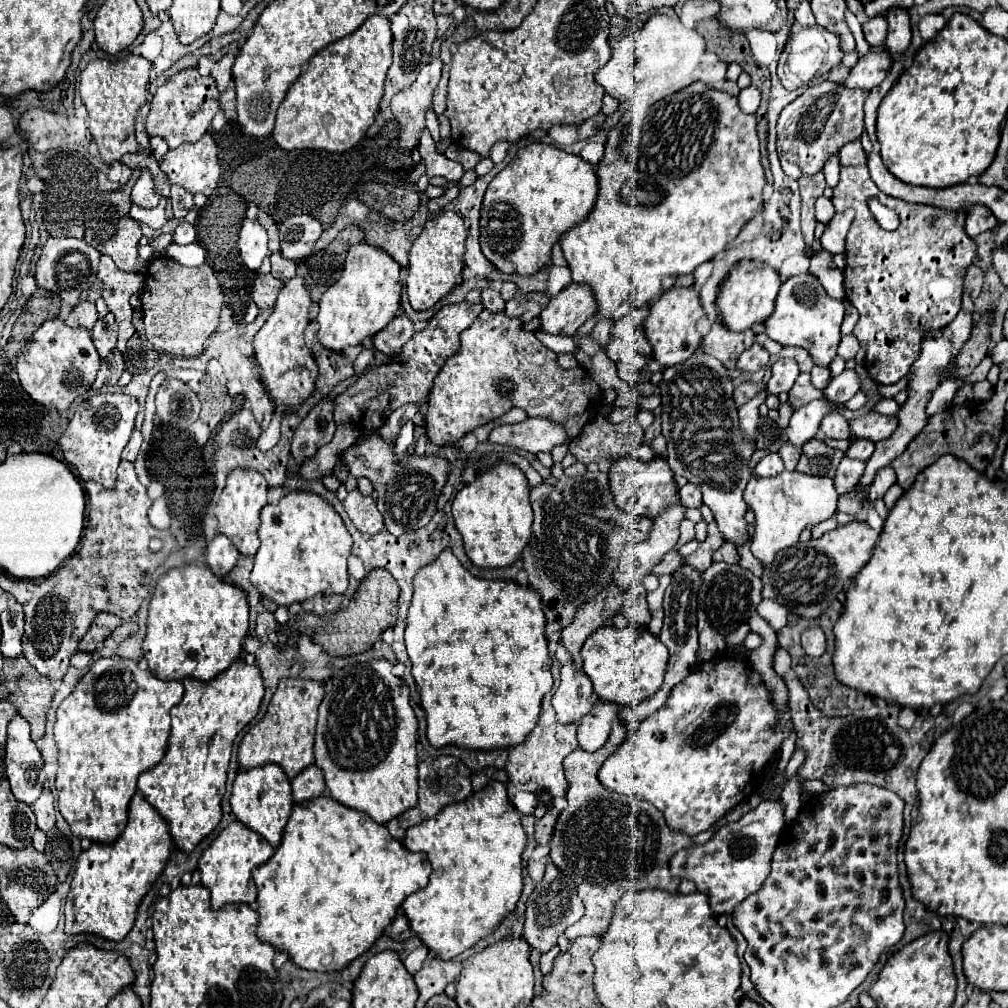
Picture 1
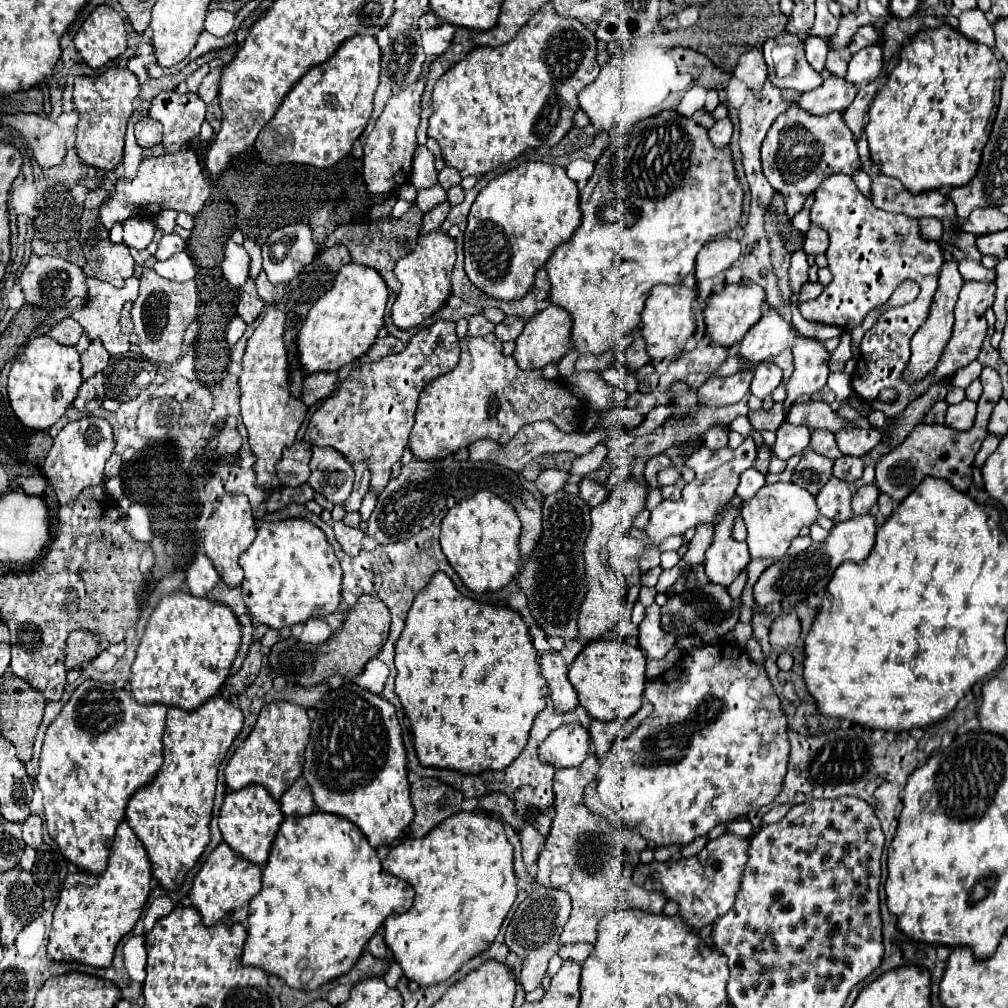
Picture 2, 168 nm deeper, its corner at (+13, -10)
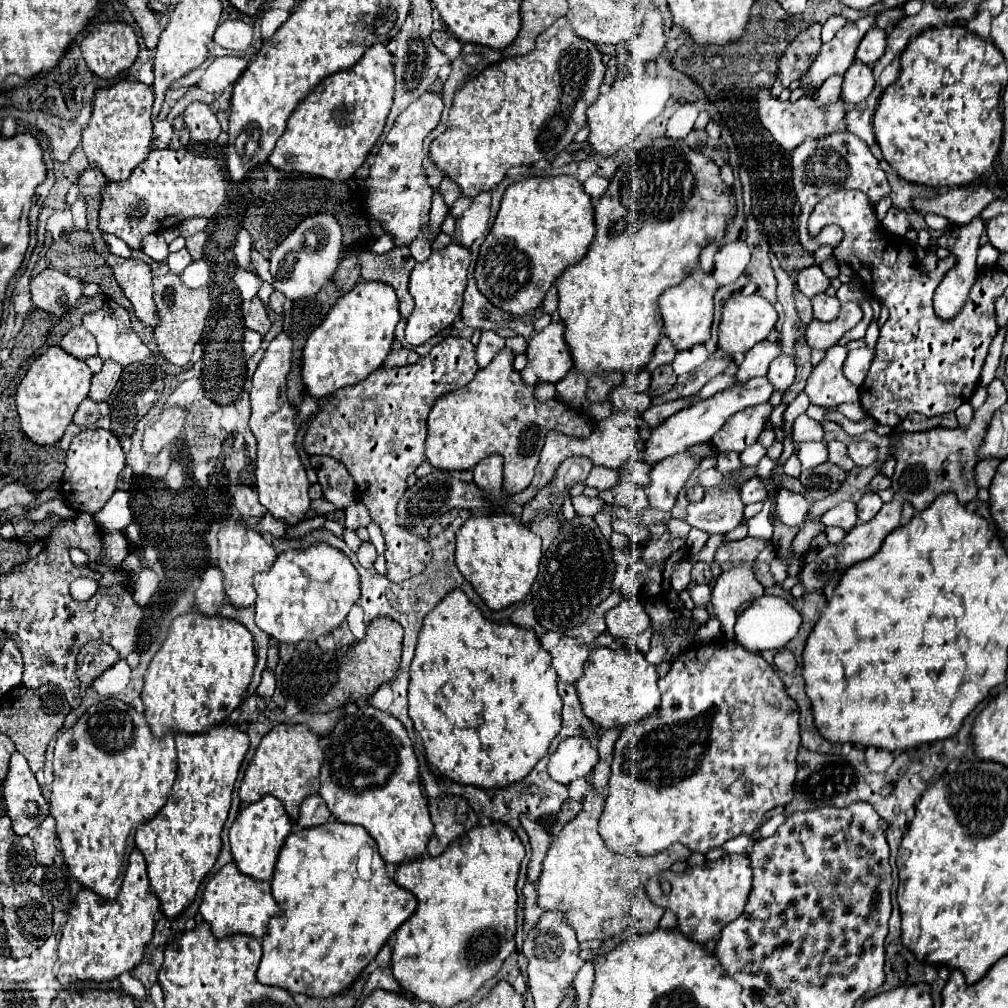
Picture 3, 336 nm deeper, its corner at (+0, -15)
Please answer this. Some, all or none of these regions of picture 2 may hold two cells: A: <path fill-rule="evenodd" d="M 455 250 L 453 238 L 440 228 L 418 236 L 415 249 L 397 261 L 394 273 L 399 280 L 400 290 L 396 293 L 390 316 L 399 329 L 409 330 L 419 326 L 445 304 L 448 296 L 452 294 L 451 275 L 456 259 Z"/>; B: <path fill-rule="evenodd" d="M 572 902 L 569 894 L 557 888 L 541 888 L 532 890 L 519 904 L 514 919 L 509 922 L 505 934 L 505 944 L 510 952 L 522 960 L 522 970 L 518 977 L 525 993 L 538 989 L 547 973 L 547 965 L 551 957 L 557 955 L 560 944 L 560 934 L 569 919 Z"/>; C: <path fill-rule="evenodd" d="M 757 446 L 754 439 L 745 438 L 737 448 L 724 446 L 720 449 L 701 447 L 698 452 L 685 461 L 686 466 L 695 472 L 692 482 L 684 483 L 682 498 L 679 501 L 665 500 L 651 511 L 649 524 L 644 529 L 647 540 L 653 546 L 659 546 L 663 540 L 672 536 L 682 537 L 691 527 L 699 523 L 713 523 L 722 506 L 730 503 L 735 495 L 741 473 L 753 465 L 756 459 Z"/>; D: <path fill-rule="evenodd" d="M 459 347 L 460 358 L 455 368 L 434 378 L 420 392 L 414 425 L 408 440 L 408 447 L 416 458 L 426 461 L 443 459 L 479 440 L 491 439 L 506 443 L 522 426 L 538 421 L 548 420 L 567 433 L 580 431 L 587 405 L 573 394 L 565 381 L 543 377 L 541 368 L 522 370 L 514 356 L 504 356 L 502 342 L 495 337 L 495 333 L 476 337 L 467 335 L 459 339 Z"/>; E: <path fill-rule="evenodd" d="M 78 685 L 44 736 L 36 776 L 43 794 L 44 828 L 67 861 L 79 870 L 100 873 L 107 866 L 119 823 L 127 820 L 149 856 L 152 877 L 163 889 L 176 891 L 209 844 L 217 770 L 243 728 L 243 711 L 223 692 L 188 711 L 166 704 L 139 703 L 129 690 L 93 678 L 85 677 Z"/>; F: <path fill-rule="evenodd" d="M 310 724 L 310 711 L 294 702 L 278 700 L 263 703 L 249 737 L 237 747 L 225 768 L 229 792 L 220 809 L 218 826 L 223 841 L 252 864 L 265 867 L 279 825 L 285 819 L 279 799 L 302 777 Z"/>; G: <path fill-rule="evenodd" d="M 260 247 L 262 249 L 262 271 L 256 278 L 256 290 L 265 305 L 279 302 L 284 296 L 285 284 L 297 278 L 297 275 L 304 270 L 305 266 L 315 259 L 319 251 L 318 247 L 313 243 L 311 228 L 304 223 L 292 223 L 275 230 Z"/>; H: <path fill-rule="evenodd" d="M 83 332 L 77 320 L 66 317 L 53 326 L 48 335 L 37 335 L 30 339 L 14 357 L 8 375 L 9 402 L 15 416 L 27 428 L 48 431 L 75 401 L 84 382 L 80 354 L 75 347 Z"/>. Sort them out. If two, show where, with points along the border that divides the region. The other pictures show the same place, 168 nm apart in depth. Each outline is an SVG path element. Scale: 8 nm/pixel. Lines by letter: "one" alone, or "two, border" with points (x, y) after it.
A: one
B: one
C: one
D: one
E: two, border (168, 707), (161, 737), (162, 763), (152, 779), (128, 798), (124, 819)
F: two, border (229, 791), (240, 789), (251, 783), (258, 783), (278, 801)
G: two, border (262, 271), (265, 272), (266, 277), (272, 283), (278, 284), (282, 282), (284, 284)
H: two, border (48, 335), (62, 344), (74, 346)

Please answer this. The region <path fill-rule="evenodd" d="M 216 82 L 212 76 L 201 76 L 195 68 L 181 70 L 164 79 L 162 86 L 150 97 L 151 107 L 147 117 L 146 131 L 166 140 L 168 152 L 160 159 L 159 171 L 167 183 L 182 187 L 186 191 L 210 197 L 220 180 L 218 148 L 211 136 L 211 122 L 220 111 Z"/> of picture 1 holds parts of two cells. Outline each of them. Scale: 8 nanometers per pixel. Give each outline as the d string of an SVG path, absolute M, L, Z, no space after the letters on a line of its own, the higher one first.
M195 68L181 70L164 79L162 86L150 97L151 107L147 117L146 131L166 140L169 148L178 148L181 144L195 143L212 131L211 122L220 111L216 82L212 76L201 76Z
M211 132L202 136L198 142L181 144L178 148L169 148L164 157L160 159L158 166L159 171L162 171L164 178L167 179L167 183L175 187L182 187L193 195L204 194L210 197L220 180L218 148L214 144Z

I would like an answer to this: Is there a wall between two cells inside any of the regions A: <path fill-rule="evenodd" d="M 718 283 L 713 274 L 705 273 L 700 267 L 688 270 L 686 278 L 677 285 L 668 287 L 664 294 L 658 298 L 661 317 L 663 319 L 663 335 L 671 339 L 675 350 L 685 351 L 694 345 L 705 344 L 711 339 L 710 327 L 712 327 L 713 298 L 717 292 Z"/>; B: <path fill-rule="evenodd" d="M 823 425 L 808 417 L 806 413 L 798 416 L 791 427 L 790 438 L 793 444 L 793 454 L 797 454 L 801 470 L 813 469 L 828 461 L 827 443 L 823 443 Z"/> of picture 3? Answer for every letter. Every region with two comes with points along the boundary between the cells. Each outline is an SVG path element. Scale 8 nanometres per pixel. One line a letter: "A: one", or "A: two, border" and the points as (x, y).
A: one
B: two, border (822, 442), (804, 441), (798, 447), (797, 454)

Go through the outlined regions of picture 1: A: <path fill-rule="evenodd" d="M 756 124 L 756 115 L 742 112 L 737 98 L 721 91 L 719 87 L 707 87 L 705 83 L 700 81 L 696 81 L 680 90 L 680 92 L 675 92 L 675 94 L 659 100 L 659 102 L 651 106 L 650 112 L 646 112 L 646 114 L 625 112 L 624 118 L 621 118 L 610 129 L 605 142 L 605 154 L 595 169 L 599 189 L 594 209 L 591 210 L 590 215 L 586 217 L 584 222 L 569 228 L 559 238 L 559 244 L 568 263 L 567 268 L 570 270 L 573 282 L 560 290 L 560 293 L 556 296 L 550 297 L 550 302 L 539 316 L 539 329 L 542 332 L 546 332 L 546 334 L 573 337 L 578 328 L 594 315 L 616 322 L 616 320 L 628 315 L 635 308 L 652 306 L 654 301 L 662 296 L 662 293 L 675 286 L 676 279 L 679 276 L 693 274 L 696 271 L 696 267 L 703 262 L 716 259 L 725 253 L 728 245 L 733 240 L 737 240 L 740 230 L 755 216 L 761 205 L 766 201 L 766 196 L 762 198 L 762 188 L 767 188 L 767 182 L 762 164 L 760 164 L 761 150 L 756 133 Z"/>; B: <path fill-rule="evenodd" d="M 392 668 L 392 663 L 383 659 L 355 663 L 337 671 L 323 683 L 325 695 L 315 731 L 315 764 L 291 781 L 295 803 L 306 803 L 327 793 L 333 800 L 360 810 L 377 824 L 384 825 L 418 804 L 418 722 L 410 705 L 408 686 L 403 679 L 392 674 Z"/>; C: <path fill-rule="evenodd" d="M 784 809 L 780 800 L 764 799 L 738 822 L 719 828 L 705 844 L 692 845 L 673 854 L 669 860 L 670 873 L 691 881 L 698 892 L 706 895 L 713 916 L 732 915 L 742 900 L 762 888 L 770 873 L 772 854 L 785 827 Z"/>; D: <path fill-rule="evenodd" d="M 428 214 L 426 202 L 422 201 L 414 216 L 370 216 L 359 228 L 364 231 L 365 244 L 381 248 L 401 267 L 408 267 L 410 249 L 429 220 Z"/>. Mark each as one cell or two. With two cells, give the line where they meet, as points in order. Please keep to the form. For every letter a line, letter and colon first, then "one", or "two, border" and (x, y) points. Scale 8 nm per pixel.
A: two, border (573, 280), (575, 283), (584, 283), (591, 290), (596, 303), (596, 314)
B: two, border (314, 764), (323, 773), (327, 792)
C: one
D: one

